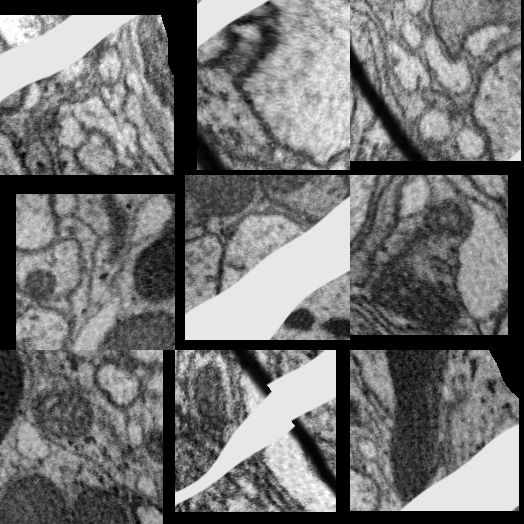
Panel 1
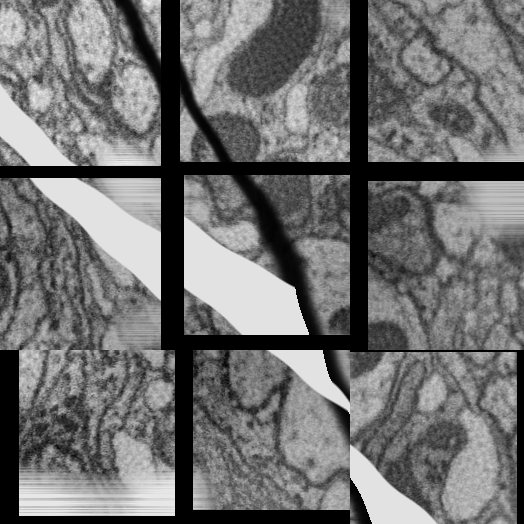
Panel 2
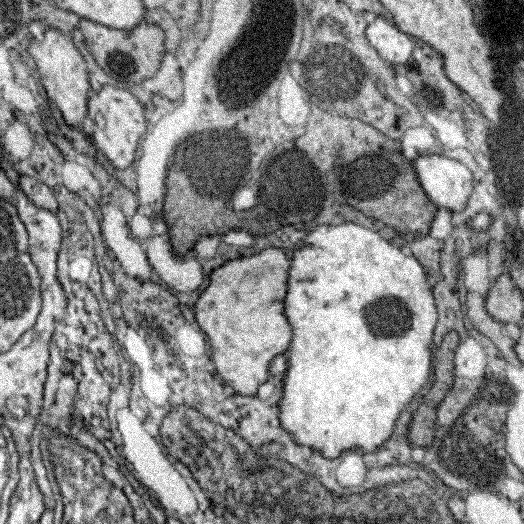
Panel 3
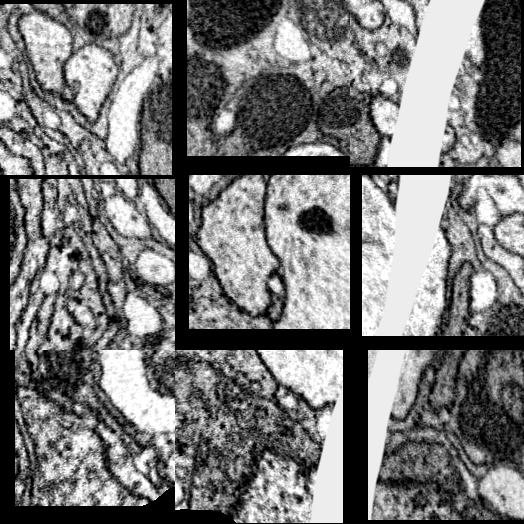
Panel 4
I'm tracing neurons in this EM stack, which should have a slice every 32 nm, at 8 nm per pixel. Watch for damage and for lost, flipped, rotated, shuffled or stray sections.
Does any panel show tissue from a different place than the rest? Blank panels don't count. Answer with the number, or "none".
none

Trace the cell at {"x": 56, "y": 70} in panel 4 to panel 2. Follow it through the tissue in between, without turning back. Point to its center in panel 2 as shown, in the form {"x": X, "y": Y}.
{"x": 93, "y": 38}

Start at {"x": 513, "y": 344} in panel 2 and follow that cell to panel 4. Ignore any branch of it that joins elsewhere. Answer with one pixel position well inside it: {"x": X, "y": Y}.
{"x": 513, "y": 234}

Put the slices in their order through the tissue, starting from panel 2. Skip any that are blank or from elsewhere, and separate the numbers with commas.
2, 3, 1, 4

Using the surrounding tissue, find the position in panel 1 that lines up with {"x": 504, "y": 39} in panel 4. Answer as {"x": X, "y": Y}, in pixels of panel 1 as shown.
{"x": 407, "y": 370}

